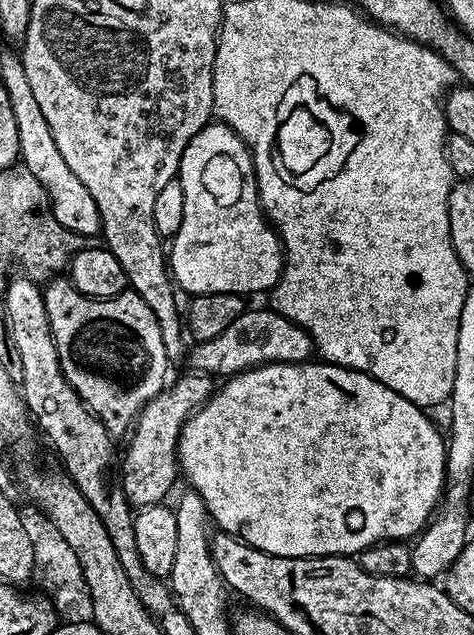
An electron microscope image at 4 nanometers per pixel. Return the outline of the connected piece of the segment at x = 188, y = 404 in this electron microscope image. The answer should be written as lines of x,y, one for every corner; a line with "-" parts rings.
185,372
185,377
180,377
176,382
165,384
158,395
154,395
154,399
150,399
150,403
146,403
146,407
142,407
142,411
136,416
136,424
130,430
130,438
132,442
128,445
128,450
123,450
122,464
119,466
118,473
122,478
124,493
128,496
128,504
133,507
145,507
161,504
165,500
163,498
172,489
172,484
178,478
178,458
176,456
176,448
180,442
180,429
188,418
192,416
194,410
207,403
212,398
214,392
214,381
209,374

